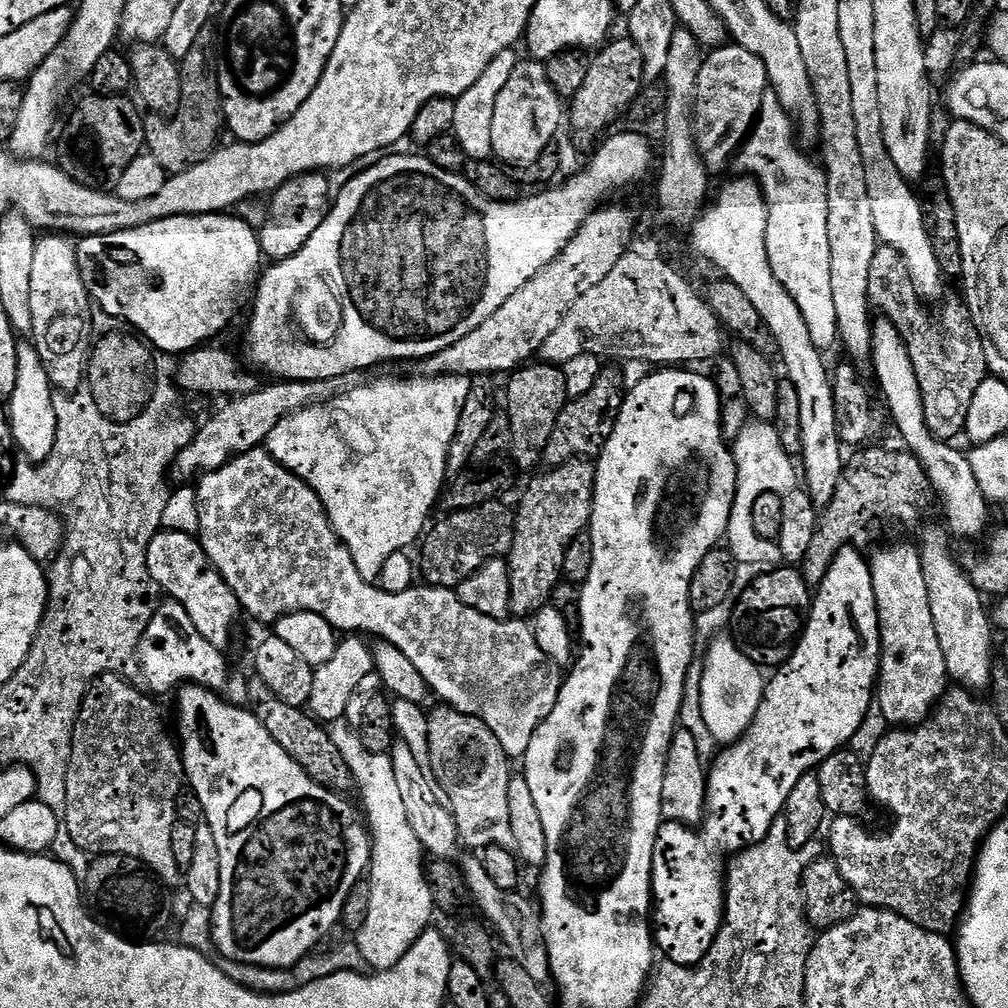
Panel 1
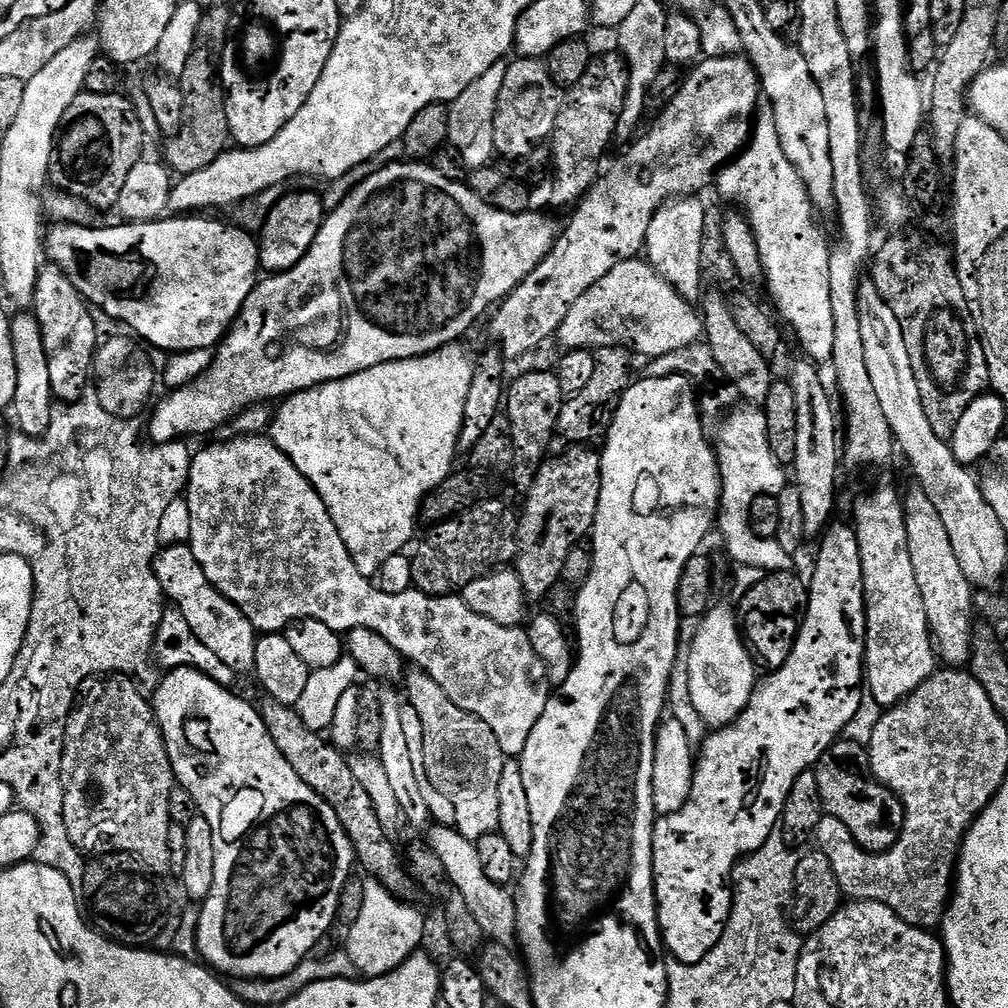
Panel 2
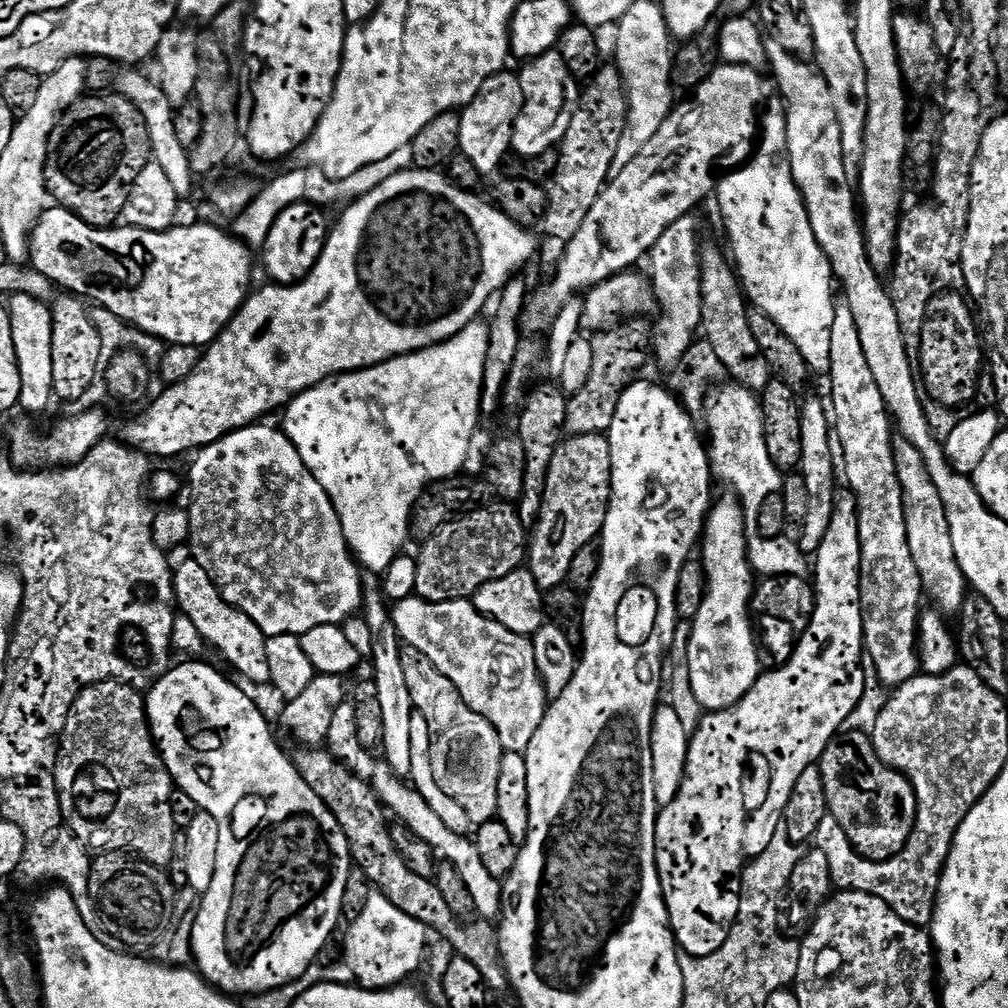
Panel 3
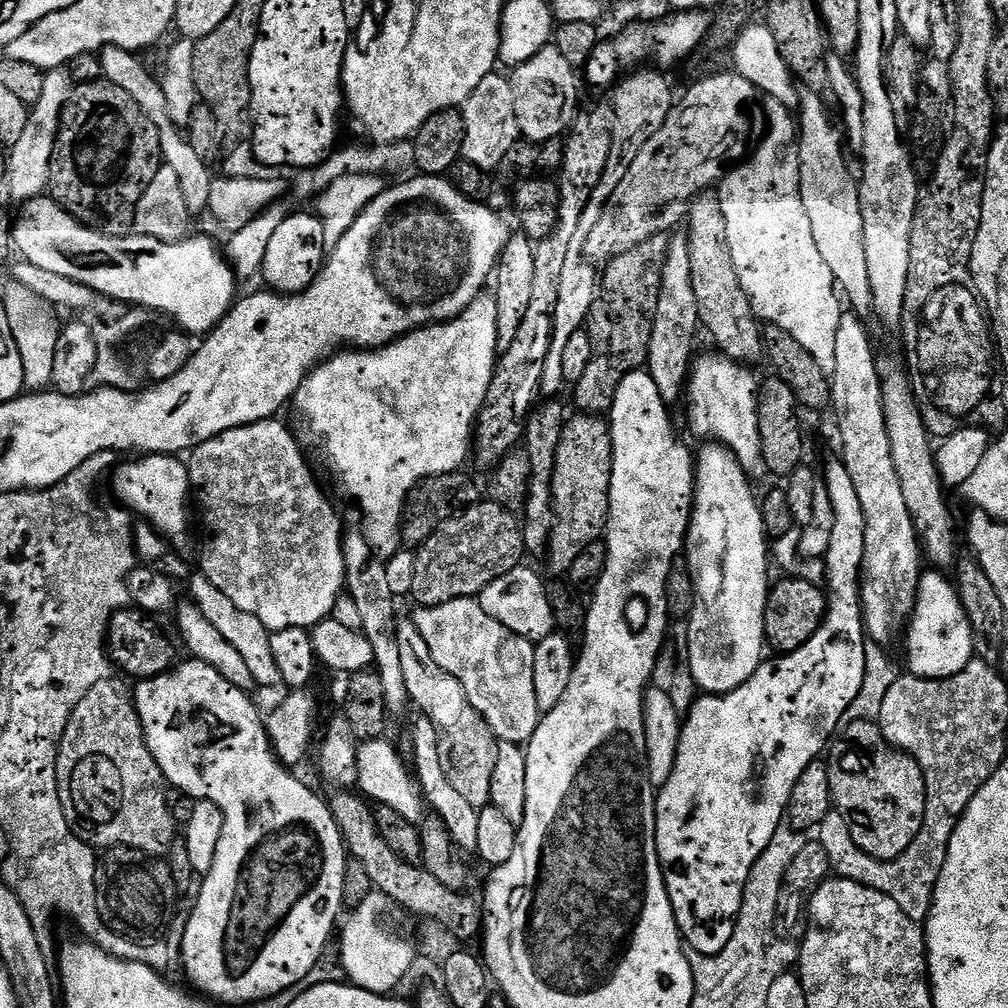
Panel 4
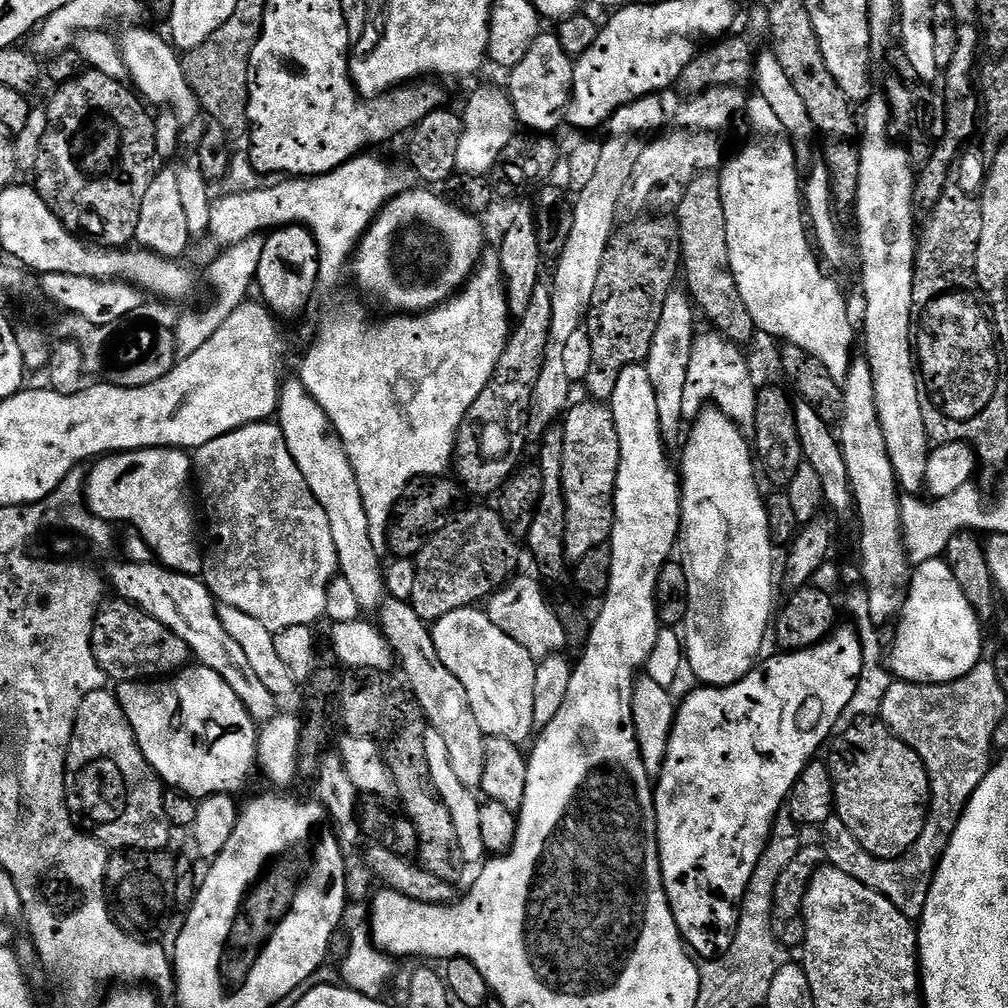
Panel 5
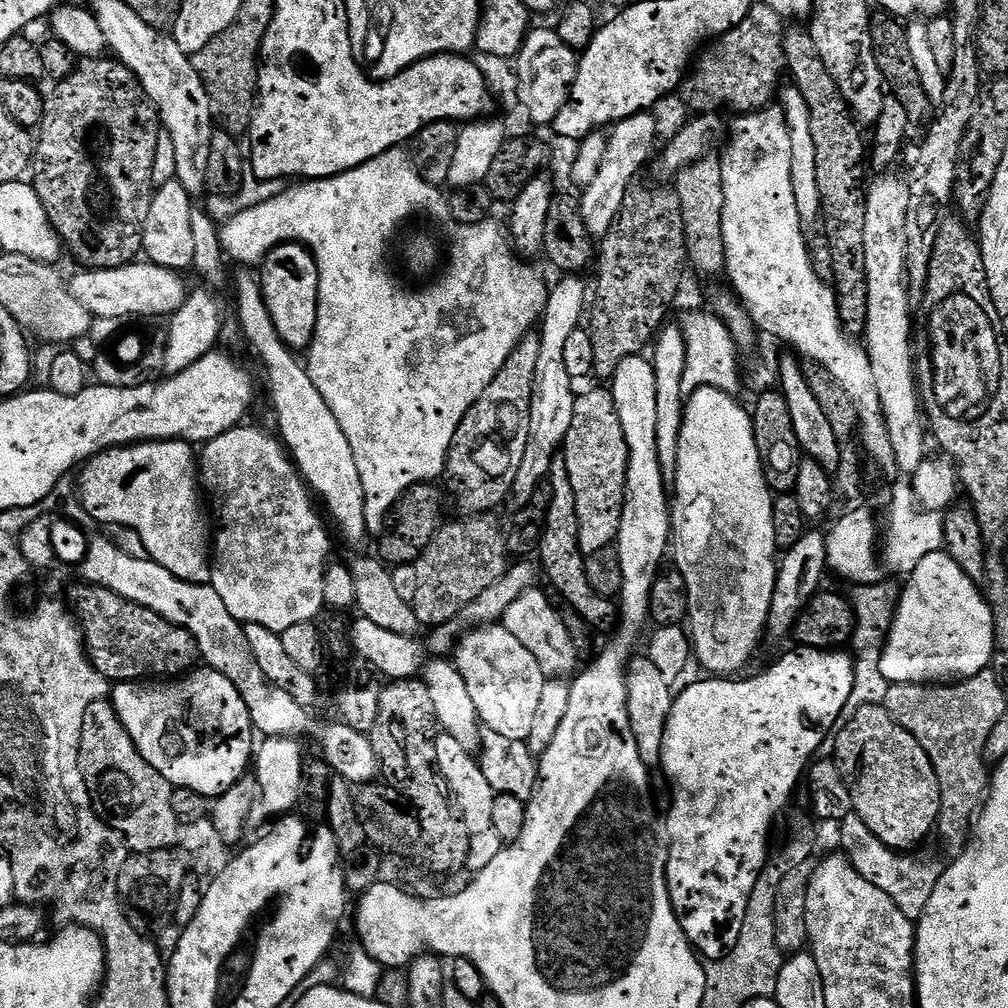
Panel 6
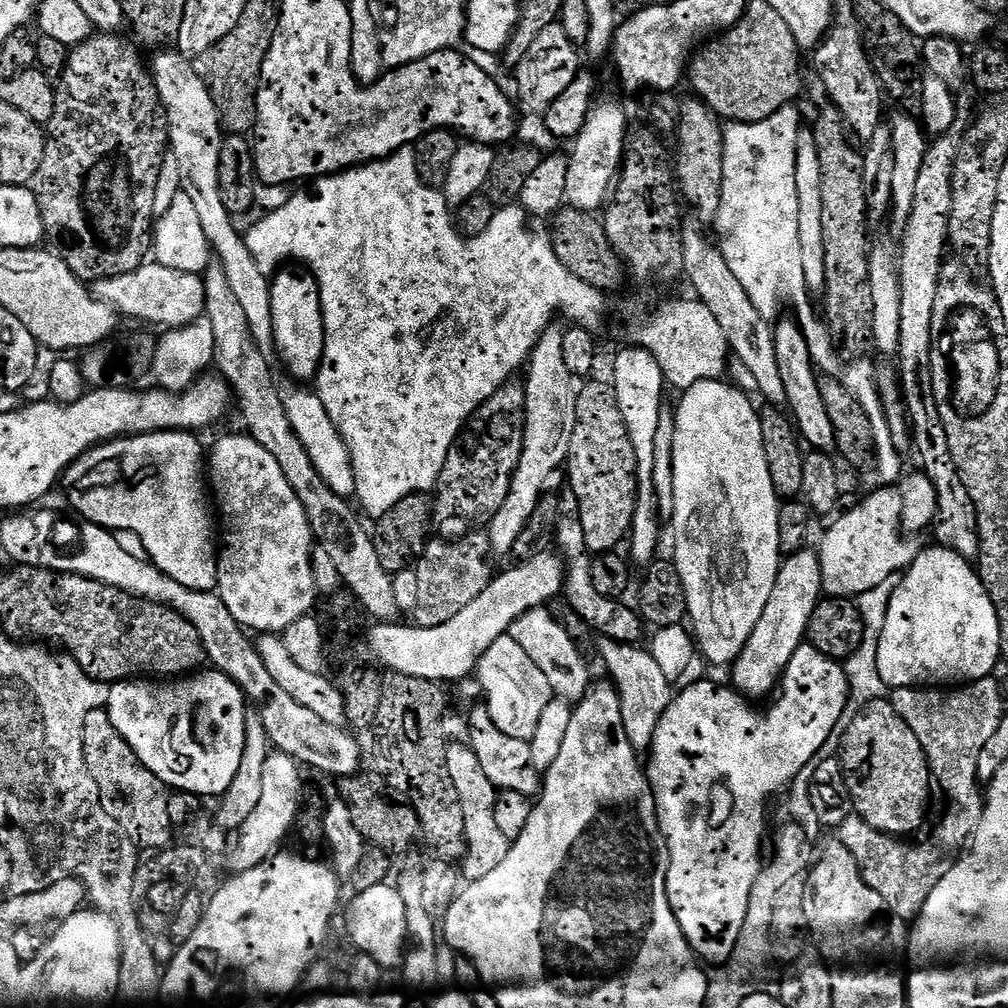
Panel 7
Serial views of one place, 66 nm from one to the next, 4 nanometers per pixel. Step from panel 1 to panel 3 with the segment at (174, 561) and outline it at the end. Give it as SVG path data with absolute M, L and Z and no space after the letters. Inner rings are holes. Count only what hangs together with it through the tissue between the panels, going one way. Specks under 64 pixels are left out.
M185 558L180 565L175 565L172 573L172 590L179 611L186 618L190 618L191 622L194 622L194 626L198 628L198 634L204 639L204 643L209 649L211 649L211 647L217 648L217 650L220 651L221 658L224 659L238 675L245 676L250 683L265 685L269 683L270 662L266 662L266 637L264 632L258 630L258 626L246 614L242 614L242 610L238 610L230 602L226 602L222 598L222 594L216 588L216 583L208 577L206 570L202 570L202 566L198 566L196 560Z

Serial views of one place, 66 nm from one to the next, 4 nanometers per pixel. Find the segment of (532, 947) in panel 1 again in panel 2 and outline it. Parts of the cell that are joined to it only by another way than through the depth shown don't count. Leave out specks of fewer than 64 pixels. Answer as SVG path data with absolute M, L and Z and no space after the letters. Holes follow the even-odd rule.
M455 827L434 828L427 833L429 836L426 836L426 843L432 847L434 854L438 854L438 858L442 858L442 866L446 866L448 871L448 881L455 892L462 894L462 898L466 898L466 906L470 906L470 914L474 914L474 922L482 926L485 937L489 941L509 946L515 945L518 940L517 897L513 893L512 897L505 885L495 884L490 882L490 878L486 878L486 870L482 870L482 861L478 859L478 850L473 841L464 837L461 832L457 832Z

